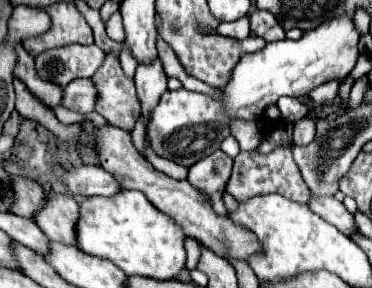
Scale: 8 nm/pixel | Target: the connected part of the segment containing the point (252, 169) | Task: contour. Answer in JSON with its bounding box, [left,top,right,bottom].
[227,147,311,205]

